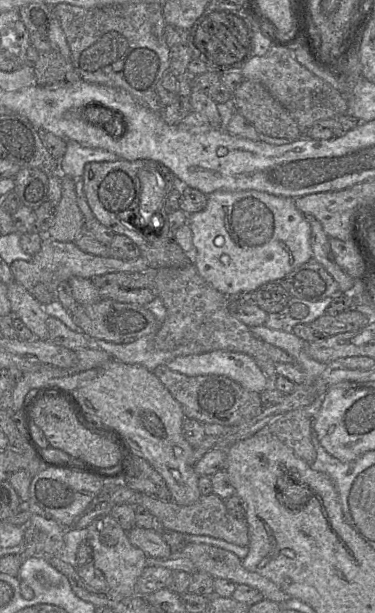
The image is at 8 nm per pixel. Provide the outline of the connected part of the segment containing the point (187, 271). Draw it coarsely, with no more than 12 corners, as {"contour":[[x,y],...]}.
{"contour":[[193,263],[152,271],[166,309],[156,349],[223,350],[276,364],[290,354],[255,337]]}

